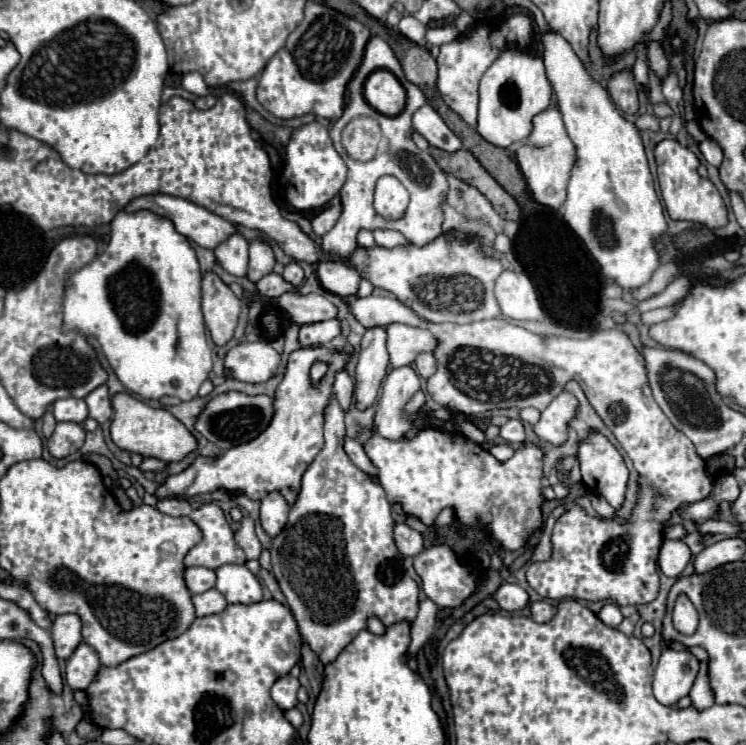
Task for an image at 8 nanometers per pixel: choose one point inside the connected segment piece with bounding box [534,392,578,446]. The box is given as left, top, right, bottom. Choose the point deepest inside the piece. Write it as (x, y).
(552, 427)

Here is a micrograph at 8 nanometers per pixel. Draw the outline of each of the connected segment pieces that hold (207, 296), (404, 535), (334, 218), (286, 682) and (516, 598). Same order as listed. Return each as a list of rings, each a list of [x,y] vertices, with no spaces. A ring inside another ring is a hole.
[[[206,272],[202,278],[202,314],[214,344],[224,346],[234,334],[240,300],[216,272]]]
[[[404,522],[394,524],[394,542],[396,542],[396,548],[398,548],[400,556],[416,556],[424,550],[422,534],[412,530]]]
[[[334,196],[332,202],[326,208],[322,208],[320,212],[316,212],[312,216],[312,228],[314,228],[314,232],[318,236],[324,236],[338,222],[340,214],[342,214],[342,200],[340,200],[340,196]]]
[[[286,674],[282,676],[280,680],[276,680],[276,684],[272,686],[270,694],[272,694],[272,700],[282,708],[282,710],[290,710],[294,708],[298,702],[296,702],[296,692],[300,688],[300,682],[298,678]]]
[[[502,584],[494,594],[494,600],[500,604],[502,610],[508,610],[508,612],[522,610],[530,602],[526,590],[520,588],[518,584]]]

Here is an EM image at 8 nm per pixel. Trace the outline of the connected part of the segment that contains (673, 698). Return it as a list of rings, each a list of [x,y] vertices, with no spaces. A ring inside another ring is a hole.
[[[666,648],[654,672],[654,696],[658,702],[672,706],[690,692],[698,676],[700,662],[688,650]]]

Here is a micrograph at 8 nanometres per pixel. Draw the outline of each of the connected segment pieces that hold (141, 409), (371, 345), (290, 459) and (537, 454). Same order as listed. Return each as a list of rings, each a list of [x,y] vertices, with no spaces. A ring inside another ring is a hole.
[[[128,392],[112,396],[112,408],[114,418],[110,434],[114,444],[122,450],[136,452],[142,456],[154,456],[164,462],[180,462],[184,456],[198,448],[198,442],[192,436],[192,432],[180,420],[176,420],[166,408],[152,408],[146,402],[130,396]]]
[[[380,326],[366,330],[356,364],[356,408],[364,410],[374,402],[380,382],[388,374],[388,360],[386,330]]]
[[[310,346],[298,348],[290,354],[286,374],[276,388],[274,394],[274,416],[270,426],[246,444],[238,444],[226,450],[218,458],[196,458],[192,466],[188,466],[182,474],[168,476],[168,480],[158,488],[158,500],[166,496],[196,496],[212,490],[228,490],[228,492],[244,492],[252,500],[262,500],[270,492],[280,492],[288,504],[294,504],[300,492],[300,478],[308,464],[316,458],[324,444],[324,410],[332,398],[334,374],[346,370],[350,360],[348,352],[338,352],[334,348]],[[316,360],[324,360],[330,364],[330,372],[322,380],[322,386],[312,386],[308,380],[308,370]]]
[[[422,428],[412,440],[372,436],[364,450],[378,466],[378,480],[388,500],[400,504],[406,514],[420,518],[426,526],[434,524],[442,508],[452,508],[464,526],[482,526],[508,552],[526,548],[530,538],[544,530],[544,450],[532,442],[522,442],[510,460],[500,462],[462,434]]]

